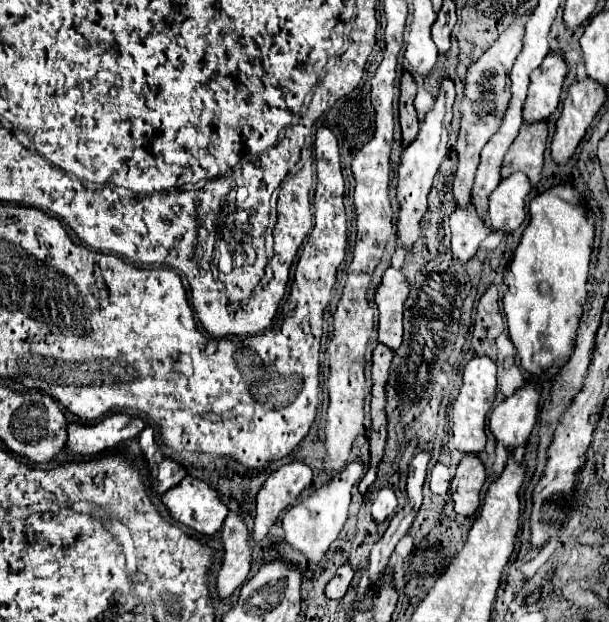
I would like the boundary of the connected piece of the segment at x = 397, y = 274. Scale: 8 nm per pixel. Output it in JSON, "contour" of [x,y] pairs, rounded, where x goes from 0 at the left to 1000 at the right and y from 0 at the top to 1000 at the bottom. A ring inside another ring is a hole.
{"contour":[[[639,429],[616,471],[616,487],[622,494],[622,551],[655,561],[662,548],[662,500],[668,477],[668,442],[658,432]]]}

